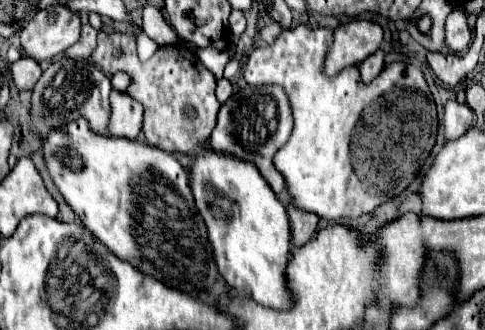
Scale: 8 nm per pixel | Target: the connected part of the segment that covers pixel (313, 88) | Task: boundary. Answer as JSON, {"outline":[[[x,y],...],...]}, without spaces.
{"outline":[[[296,25],[290,31],[282,31],[274,43],[254,47],[248,55],[248,63],[244,67],[244,79],[248,85],[280,85],[288,99],[294,117],[294,127],[290,139],[280,147],[274,155],[274,167],[282,173],[286,181],[286,191],[290,195],[290,203],[298,209],[312,211],[322,219],[344,219],[344,217],[360,217],[362,215],[362,197],[364,189],[352,171],[350,165],[350,135],[358,123],[362,109],[378,99],[382,93],[390,91],[396,79],[372,79],[364,83],[354,65],[344,67],[336,77],[326,77],[322,73],[322,59],[330,45],[330,29],[312,29],[308,25]]]}

